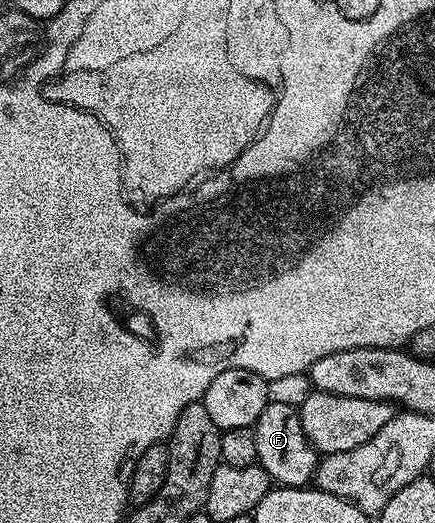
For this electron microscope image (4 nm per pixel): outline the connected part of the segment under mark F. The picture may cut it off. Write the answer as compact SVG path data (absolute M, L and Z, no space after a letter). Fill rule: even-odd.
M268 403L264 412L255 420L252 427L256 436L257 465L268 472L268 476L279 487L305 487L313 479L320 461L319 451L315 450L310 437L304 432L299 407L288 404Z

